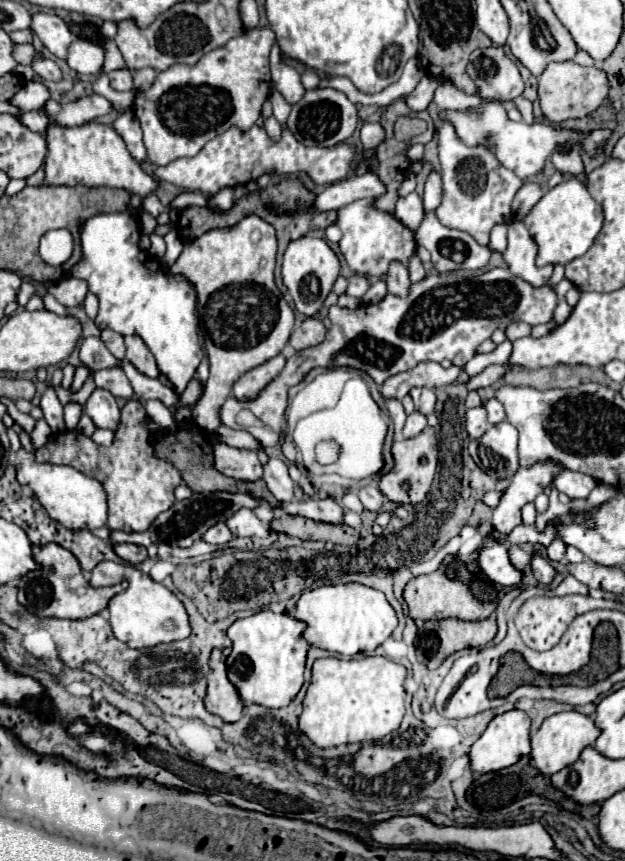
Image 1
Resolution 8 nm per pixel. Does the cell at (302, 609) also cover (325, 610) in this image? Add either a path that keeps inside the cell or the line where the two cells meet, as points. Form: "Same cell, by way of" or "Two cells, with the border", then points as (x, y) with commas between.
Same cell, by way of (313, 608)

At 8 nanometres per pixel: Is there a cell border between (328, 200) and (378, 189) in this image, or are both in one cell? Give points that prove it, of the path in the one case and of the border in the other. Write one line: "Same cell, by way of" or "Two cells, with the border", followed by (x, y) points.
Same cell, by way of (330, 202), (360, 182)

